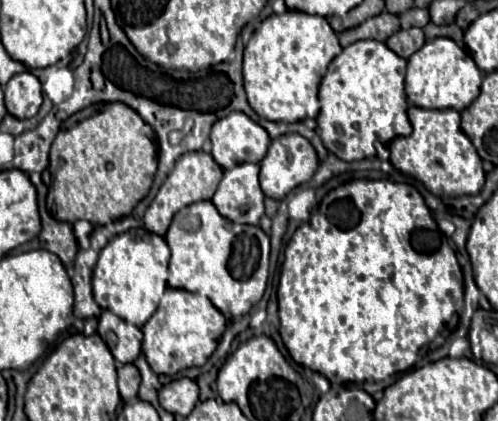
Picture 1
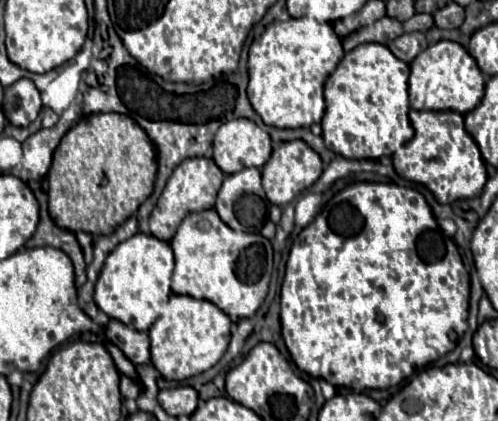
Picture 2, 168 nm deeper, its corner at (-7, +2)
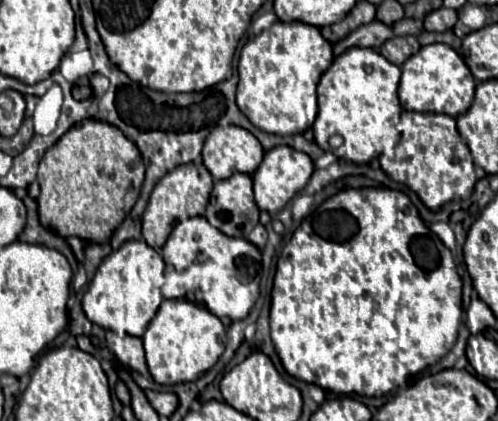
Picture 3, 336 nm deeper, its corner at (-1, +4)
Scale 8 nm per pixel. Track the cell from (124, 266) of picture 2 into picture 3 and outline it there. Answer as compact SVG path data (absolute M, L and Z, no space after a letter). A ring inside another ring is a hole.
M126 241L118 251L110 253L98 267L94 279L90 281L90 287L88 291L84 293L84 299L82 299L82 307L84 307L84 313L86 317L100 325L102 329L112 329L116 331L118 335L136 335L142 339L144 331L146 331L146 325L150 323L150 319L156 315L160 303L162 303L162 295L160 295L160 289L164 285L164 259L160 257L160 253L150 247L146 241Z

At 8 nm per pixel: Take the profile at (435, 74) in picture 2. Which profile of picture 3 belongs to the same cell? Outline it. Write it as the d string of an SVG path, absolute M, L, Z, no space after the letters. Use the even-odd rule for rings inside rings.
M432 43L420 47L404 65L402 65L402 79L398 87L398 97L402 109L408 111L430 111L430 113L446 113L452 117L462 115L474 99L476 79L472 77L464 59L444 43Z

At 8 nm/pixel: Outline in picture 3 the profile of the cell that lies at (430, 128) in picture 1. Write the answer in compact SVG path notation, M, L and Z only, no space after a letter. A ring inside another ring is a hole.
M402 113L402 139L394 149L392 159L382 155L380 165L394 181L406 183L418 193L422 203L436 211L448 201L466 199L476 185L476 169L464 139L458 135L456 119L444 113Z

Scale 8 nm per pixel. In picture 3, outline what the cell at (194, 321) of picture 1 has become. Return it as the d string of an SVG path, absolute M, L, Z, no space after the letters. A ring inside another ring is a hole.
M164 299L156 317L142 335L142 341L152 379L162 385L174 385L196 381L218 361L224 353L226 329L222 321L202 305L184 299Z

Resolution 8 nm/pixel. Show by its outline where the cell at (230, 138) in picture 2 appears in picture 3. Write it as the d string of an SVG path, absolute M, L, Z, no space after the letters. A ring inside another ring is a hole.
M214 127L204 143L202 157L214 179L228 179L234 173L254 173L262 163L264 149L242 127Z

